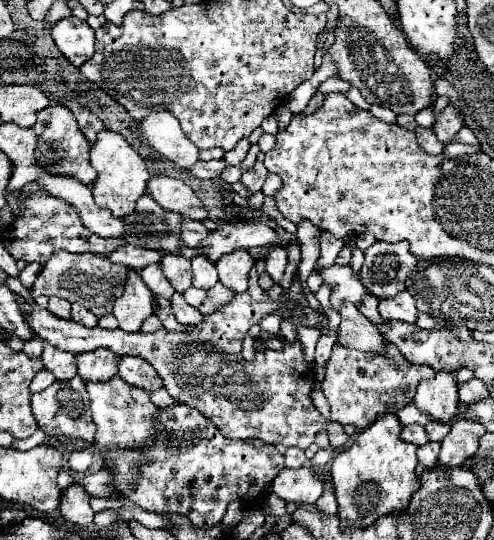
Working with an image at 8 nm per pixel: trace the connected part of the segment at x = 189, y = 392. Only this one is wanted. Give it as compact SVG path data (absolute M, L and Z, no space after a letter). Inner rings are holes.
M251 268L247 292L235 294L227 306L215 310L215 314L205 316L203 322L199 322L197 326L191 326L185 332L179 332L179 330L171 332L161 328L153 334L143 334L143 332L127 334L119 328L115 330L105 330L99 326L87 328L73 320L55 318L47 308L41 308L39 304L31 304L29 300L25 300L25 304L21 306L21 312L25 314L25 322L33 328L37 336L41 336L53 346L59 346L61 350L81 354L81 352L91 352L103 346L113 350L119 356L143 358L161 376L163 386L171 398L199 410L229 440L259 438L267 444L297 446L305 450L309 448L309 444L315 442L315 436L319 432L327 432L331 446L341 448L347 442L347 434L343 432L343 426L339 424L333 426L333 422L327 422L311 402L315 368L305 360L303 344L299 340L285 342L281 350L271 350L271 348L255 350L255 360L251 362L241 358L243 340L249 328L259 324L267 314L281 310L285 304L289 304L289 308L283 314L283 320L291 318L295 330L299 324L307 328L319 328L319 330L329 328L323 312L315 312L307 304L305 292L297 278L293 278L289 290L281 292L277 300L271 298L265 290L261 290L261 286L257 284L257 278L259 278L259 272ZM297 304L301 304L303 308L301 316L293 314L293 308Z

